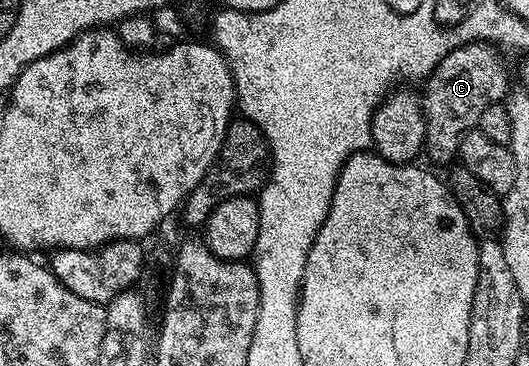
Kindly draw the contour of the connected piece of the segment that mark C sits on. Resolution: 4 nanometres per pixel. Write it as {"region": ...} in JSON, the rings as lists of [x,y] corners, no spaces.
{"region":[[[474,41],[467,45],[460,45],[456,49],[451,49],[440,61],[440,64],[428,74],[426,78],[428,86],[422,89],[424,123],[426,125],[424,147],[427,156],[432,156],[436,161],[448,161],[451,157],[453,160],[460,152],[462,139],[469,131],[479,126],[482,111],[486,111],[488,105],[503,102],[509,96],[508,73],[504,70],[499,55],[501,56],[491,44]]]}

